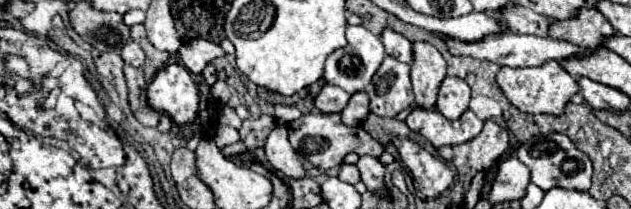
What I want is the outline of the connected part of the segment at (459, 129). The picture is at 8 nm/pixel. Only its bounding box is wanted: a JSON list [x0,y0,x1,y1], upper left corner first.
[406,107,484,149]

